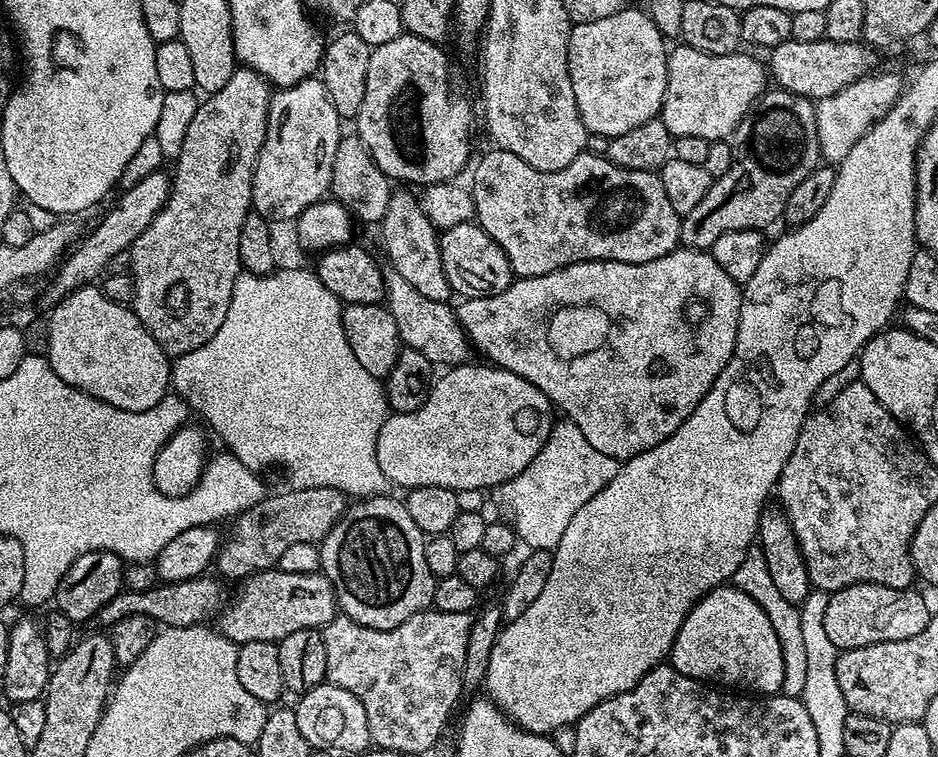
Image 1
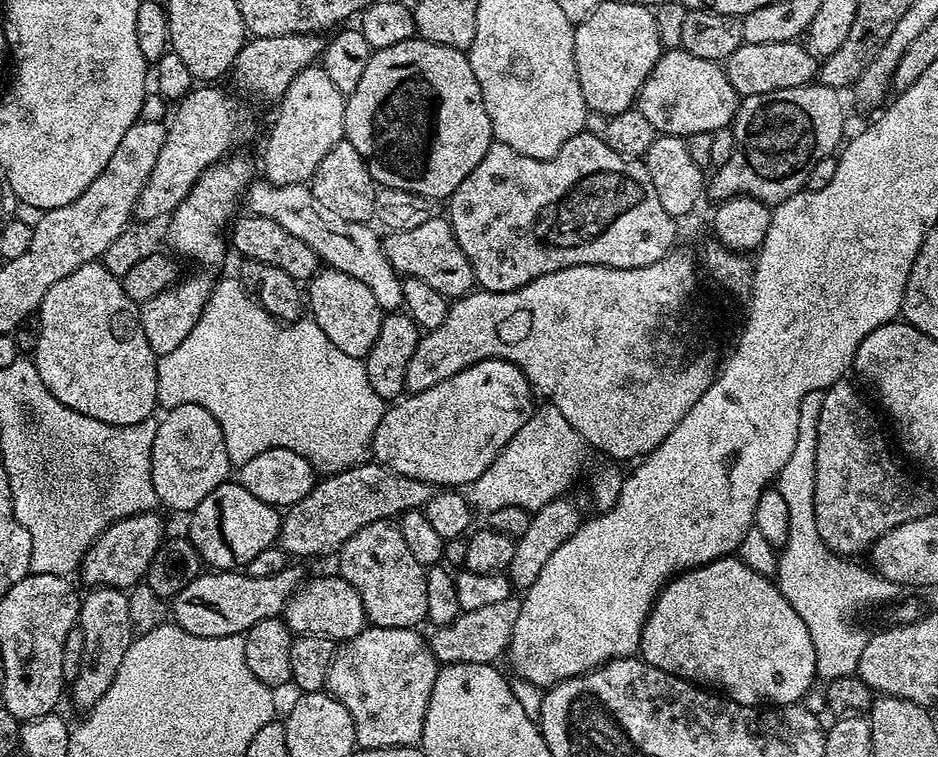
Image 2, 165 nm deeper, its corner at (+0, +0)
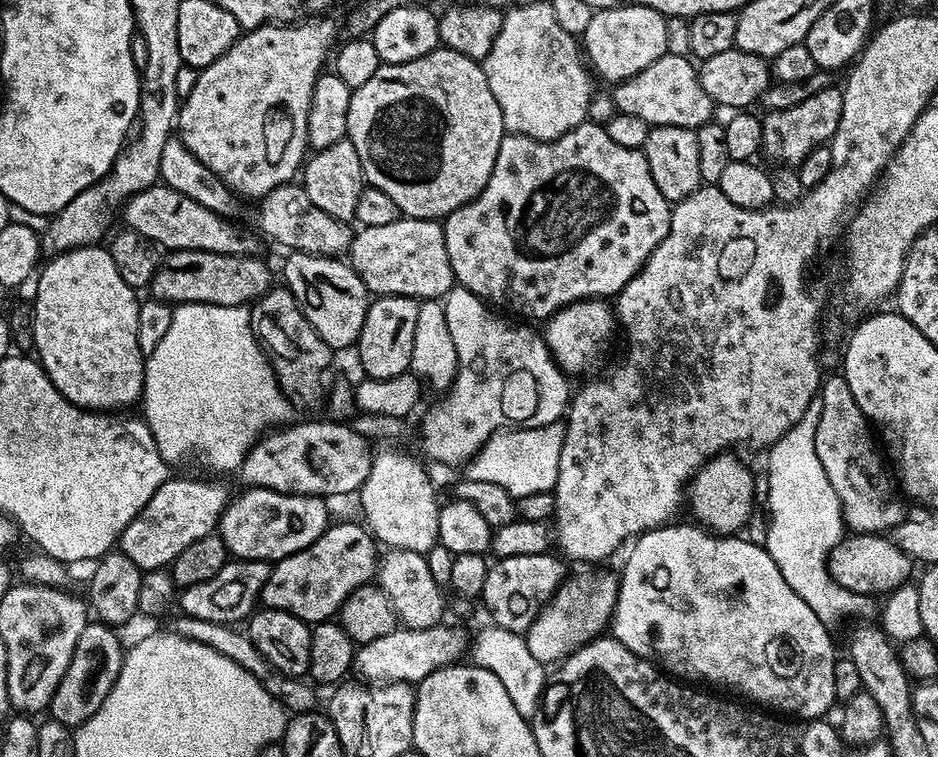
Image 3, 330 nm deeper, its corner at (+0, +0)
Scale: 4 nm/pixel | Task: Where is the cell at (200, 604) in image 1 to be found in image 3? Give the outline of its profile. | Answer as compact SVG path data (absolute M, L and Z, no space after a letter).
M338 522L338 524L333 523L329 526L310 546L290 554L285 560L275 561L272 564L270 578L260 595L260 600L263 607L289 612L311 626L333 619L350 593L351 590L348 589L348 522Z

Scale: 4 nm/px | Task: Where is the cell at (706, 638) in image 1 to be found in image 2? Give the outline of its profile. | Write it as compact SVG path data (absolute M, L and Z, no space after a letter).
M735 555L724 556L720 560L712 560L708 564L701 564L699 568L677 575L665 587L664 591L656 597L656 603L651 616L648 618L644 638L638 652L650 666L661 668L675 676L681 676L683 680L691 680L694 684L707 686L712 690L719 690L723 695L736 700L740 704L796 706L803 701L800 699L811 690L812 683L817 683L818 680L816 675L816 651L814 650L814 642L810 642L810 630L806 630L806 622L802 622L802 618L798 618L794 606L790 606L790 602L786 602L784 595L780 593L779 588L769 577L756 573Z

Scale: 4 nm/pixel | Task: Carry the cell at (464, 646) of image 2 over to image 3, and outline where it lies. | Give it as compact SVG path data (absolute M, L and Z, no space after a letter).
M441 622L414 630L397 626L386 638L374 638L374 642L361 644L358 648L358 672L368 682L391 682L402 680L405 684L419 685L432 672L440 668L455 665L466 652L466 640L464 644L464 632L460 628L451 628L448 622Z

